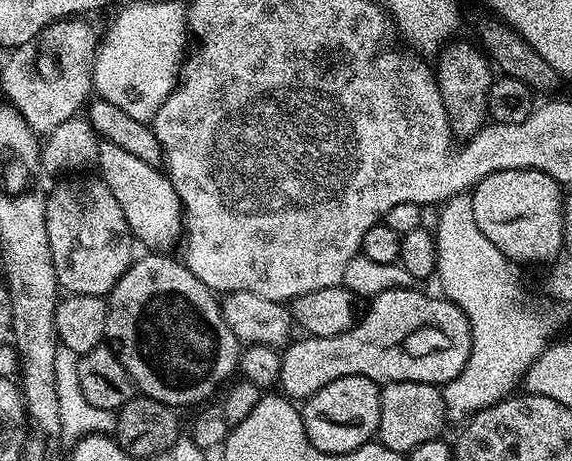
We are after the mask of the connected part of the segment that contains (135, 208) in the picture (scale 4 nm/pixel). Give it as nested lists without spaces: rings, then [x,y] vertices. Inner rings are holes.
[[[102,141],[98,148],[95,163],[99,177],[111,188],[111,196],[115,196],[119,208],[123,208],[123,216],[127,216],[129,231],[134,239],[141,242],[153,252],[165,252],[182,241],[183,211],[181,201],[171,184],[169,175],[158,167],[139,160],[136,156],[123,151],[116,144]]]

